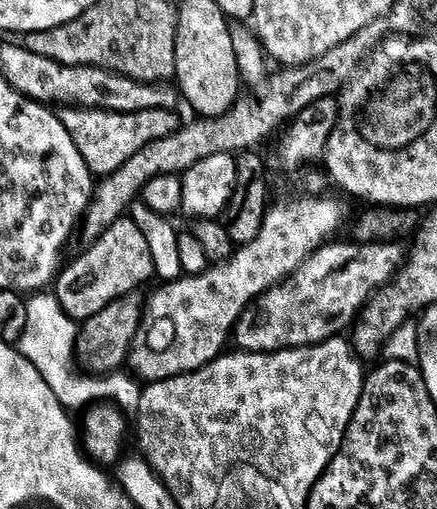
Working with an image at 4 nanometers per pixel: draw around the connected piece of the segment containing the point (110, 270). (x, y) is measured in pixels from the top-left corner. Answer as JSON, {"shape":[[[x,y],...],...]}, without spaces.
{"shape":[[[129,215],[119,217],[89,247],[91,249],[83,257],[76,258],[63,271],[62,278],[58,281],[58,290],[56,290],[62,310],[79,323],[86,322],[90,317],[105,311],[114,301],[131,296],[136,291],[133,289],[140,288],[149,277],[155,276],[152,251],[148,251],[148,239],[144,239],[144,231],[140,231],[140,227],[136,227],[133,217]]]}

